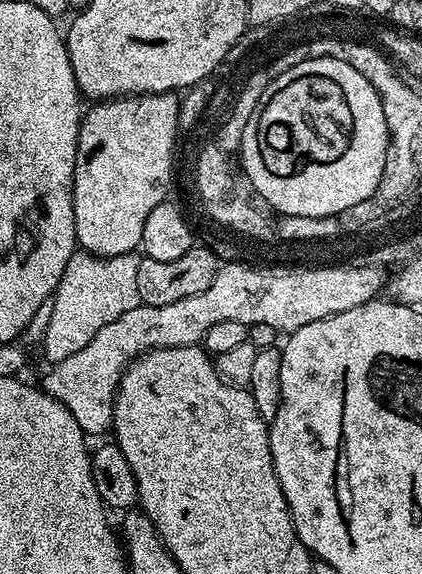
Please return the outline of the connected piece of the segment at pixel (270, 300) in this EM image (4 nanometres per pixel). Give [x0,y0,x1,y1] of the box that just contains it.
[42,263,386,435]

